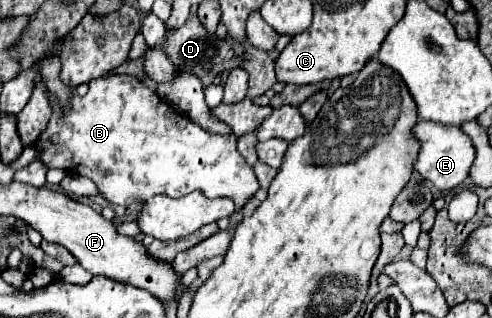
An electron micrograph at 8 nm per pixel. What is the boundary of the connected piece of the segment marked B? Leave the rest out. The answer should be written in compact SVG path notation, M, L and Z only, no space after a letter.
M104 75L104 77L98 77L98 79L94 79L92 83L90 83L90 89L88 89L88 93L84 95L84 97L80 97L80 95L72 95L72 109L70 109L70 113L66 115L66 117L60 117L58 115L58 101L56 101L56 97L50 93L50 105L54 107L54 115L52 115L52 119L50 119L50 123L48 123L48 127L46 127L46 131L38 137L38 141L36 141L36 147L40 149L42 147L42 161L48 165L48 167L62 167L62 169L66 169L66 171L74 171L74 173L80 173L80 175L84 175L84 177L90 177L94 183L96 183L96 187L100 189L100 193L110 201L110 203L114 203L114 205L124 205L124 207L128 207L130 203L134 203L134 201L140 201L140 203L146 203L150 197L154 197L154 195L158 195L158 193L164 193L164 195L170 195L170 197L182 197L182 195L188 195L190 191L202 191L202 193L206 193L208 197L230 197L230 199L234 199L234 203L236 203L236 211L258 191L258 181L256 181L256 175L254 175L254 171L252 171L252 167L248 167L246 165L246 161L244 161L244 157L238 153L238 149L236 149L236 135L228 135L228 137L218 137L218 135L212 135L212 133L206 133L204 129L200 129L198 125L194 125L186 115L182 115L182 113L178 113L174 107L168 107L154 91L150 91L140 79L136 79L136 77L130 77L130 75Z

